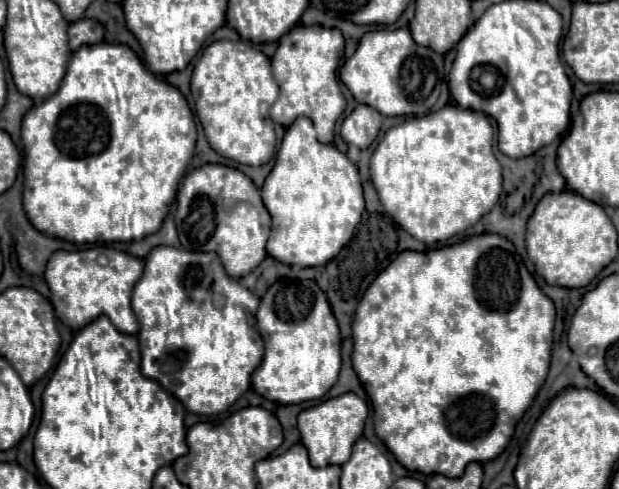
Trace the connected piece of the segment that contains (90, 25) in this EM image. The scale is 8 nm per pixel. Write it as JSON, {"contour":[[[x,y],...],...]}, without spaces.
{"contour":[[[81,18],[69,26],[69,48],[75,52],[83,44],[103,42],[103,26],[97,20]]]}

